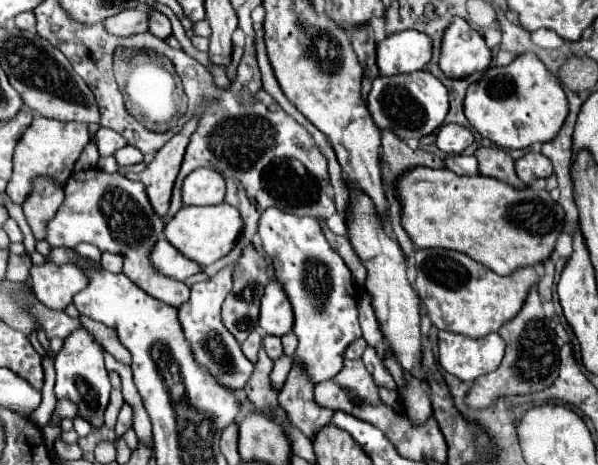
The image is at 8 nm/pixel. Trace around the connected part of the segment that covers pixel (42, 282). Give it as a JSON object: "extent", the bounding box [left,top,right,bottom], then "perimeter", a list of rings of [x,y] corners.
{"extent":[30,261,88,309],"perimeter":[[[46,261],[42,265],[30,267],[30,283],[36,299],[52,309],[64,309],[72,303],[72,297],[88,285],[86,275],[70,265],[56,265],[52,261]]]}

